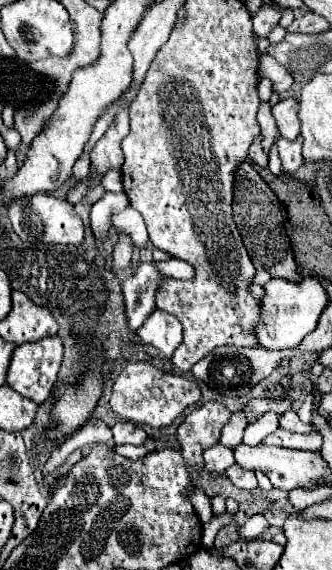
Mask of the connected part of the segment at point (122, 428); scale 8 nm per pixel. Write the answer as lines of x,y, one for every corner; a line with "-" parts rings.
118,422
112,426
112,432
116,444
144,444
148,440
148,434
142,430
142,426
134,422

